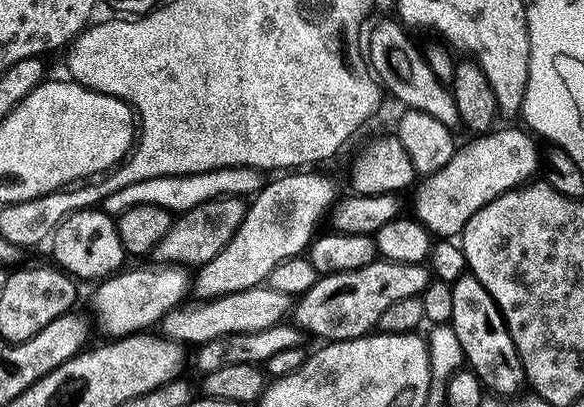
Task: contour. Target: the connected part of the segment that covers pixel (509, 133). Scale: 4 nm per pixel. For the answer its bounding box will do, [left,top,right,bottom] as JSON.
[413,128,544,237]

